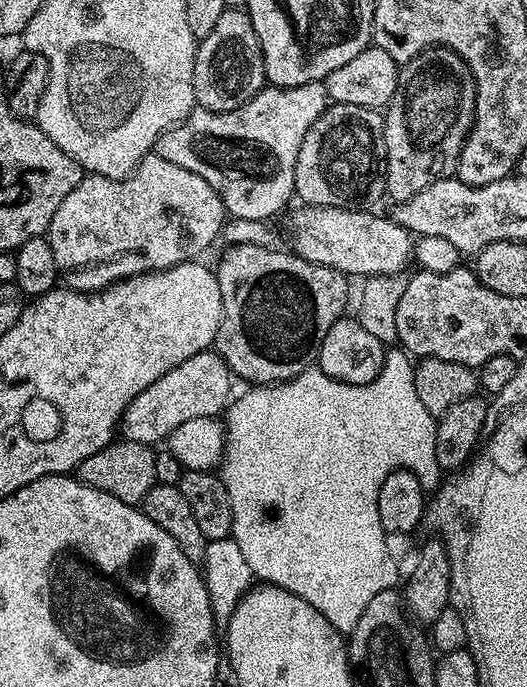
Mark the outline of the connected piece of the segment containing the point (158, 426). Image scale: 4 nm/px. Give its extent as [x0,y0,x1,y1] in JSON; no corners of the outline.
[122,350,233,446]

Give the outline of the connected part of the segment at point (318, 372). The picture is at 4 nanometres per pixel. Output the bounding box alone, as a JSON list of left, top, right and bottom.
[218,350,442,634]

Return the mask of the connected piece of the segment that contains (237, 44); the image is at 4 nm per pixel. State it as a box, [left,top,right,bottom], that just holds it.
[194,7,265,112]

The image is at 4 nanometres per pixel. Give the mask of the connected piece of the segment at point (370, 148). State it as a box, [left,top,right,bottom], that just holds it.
[294,103,388,210]

